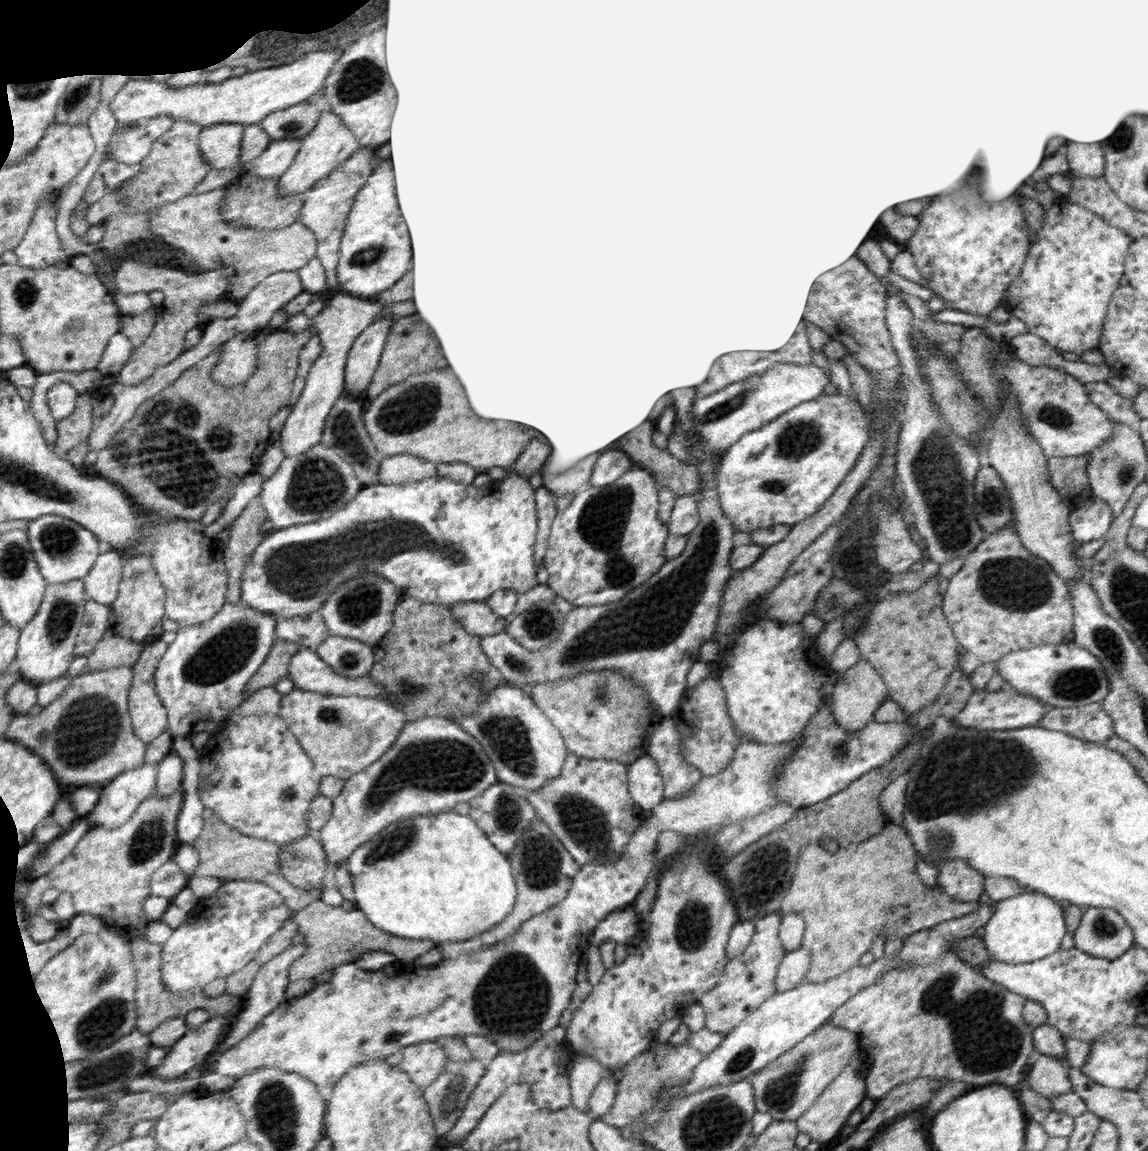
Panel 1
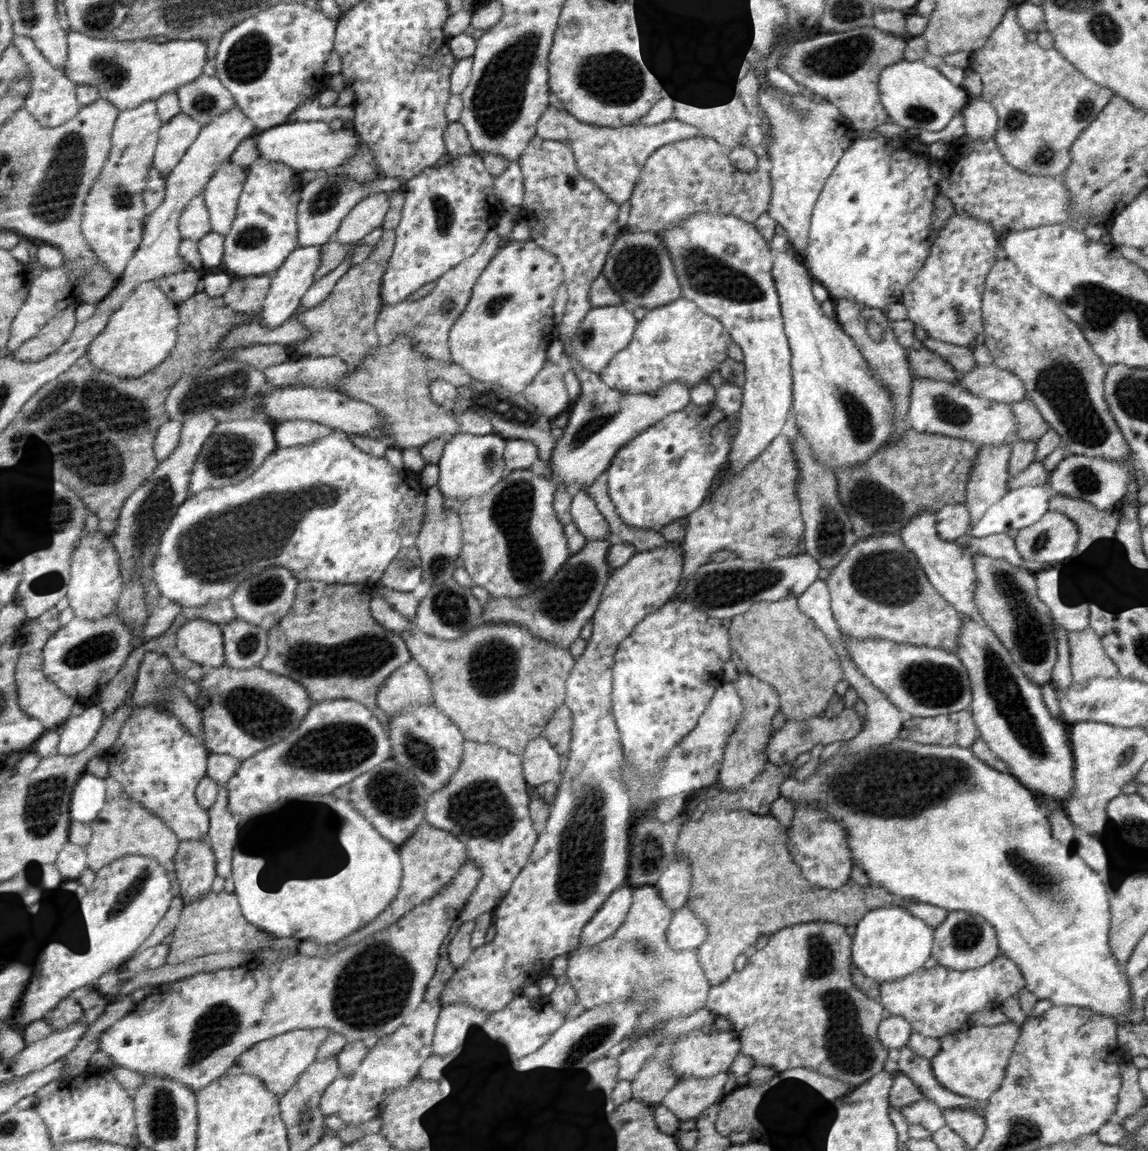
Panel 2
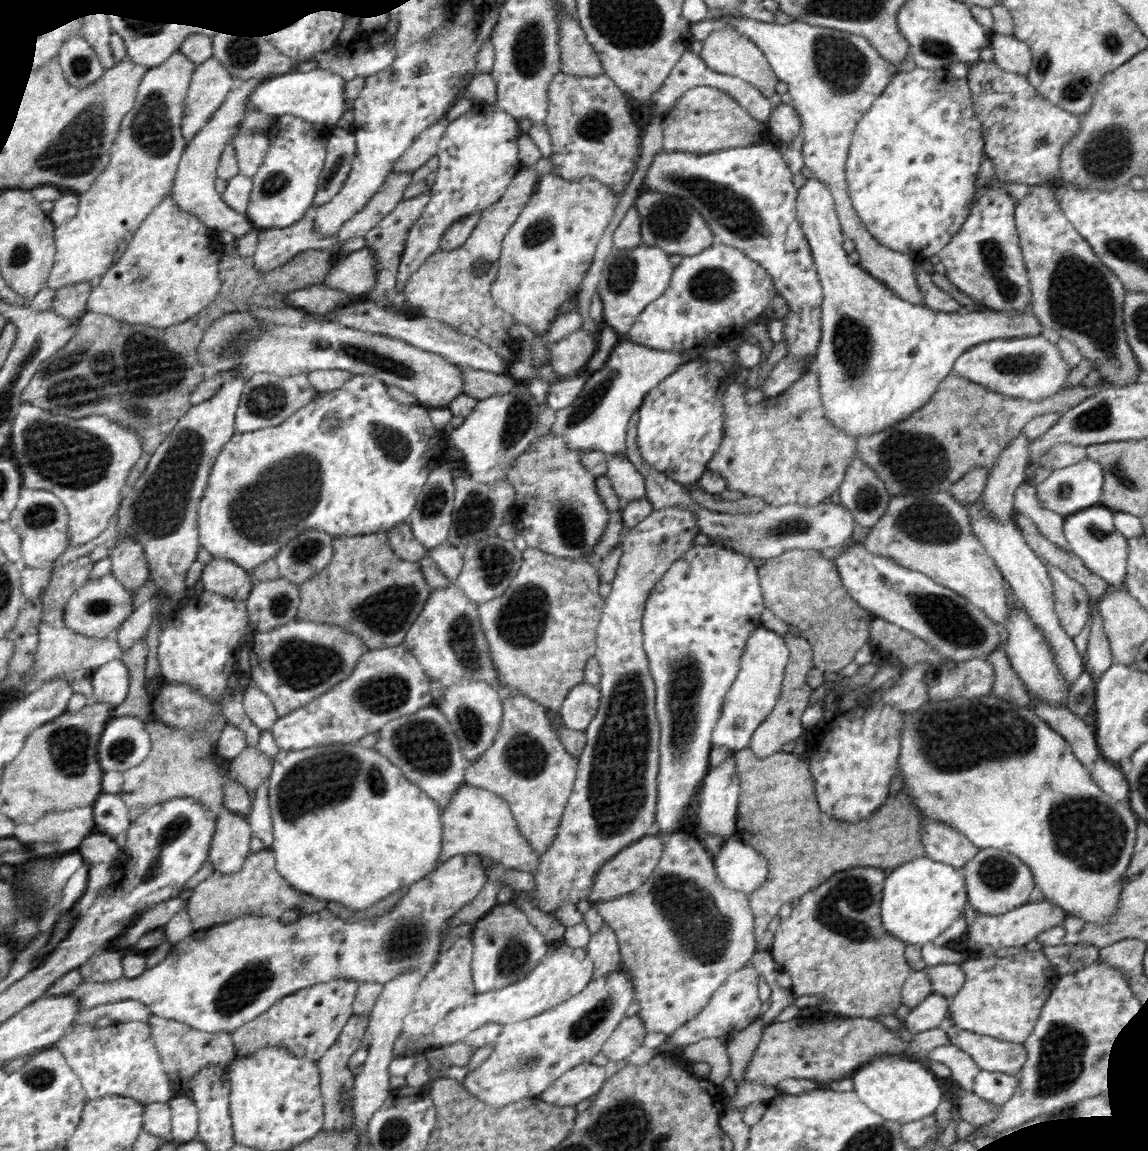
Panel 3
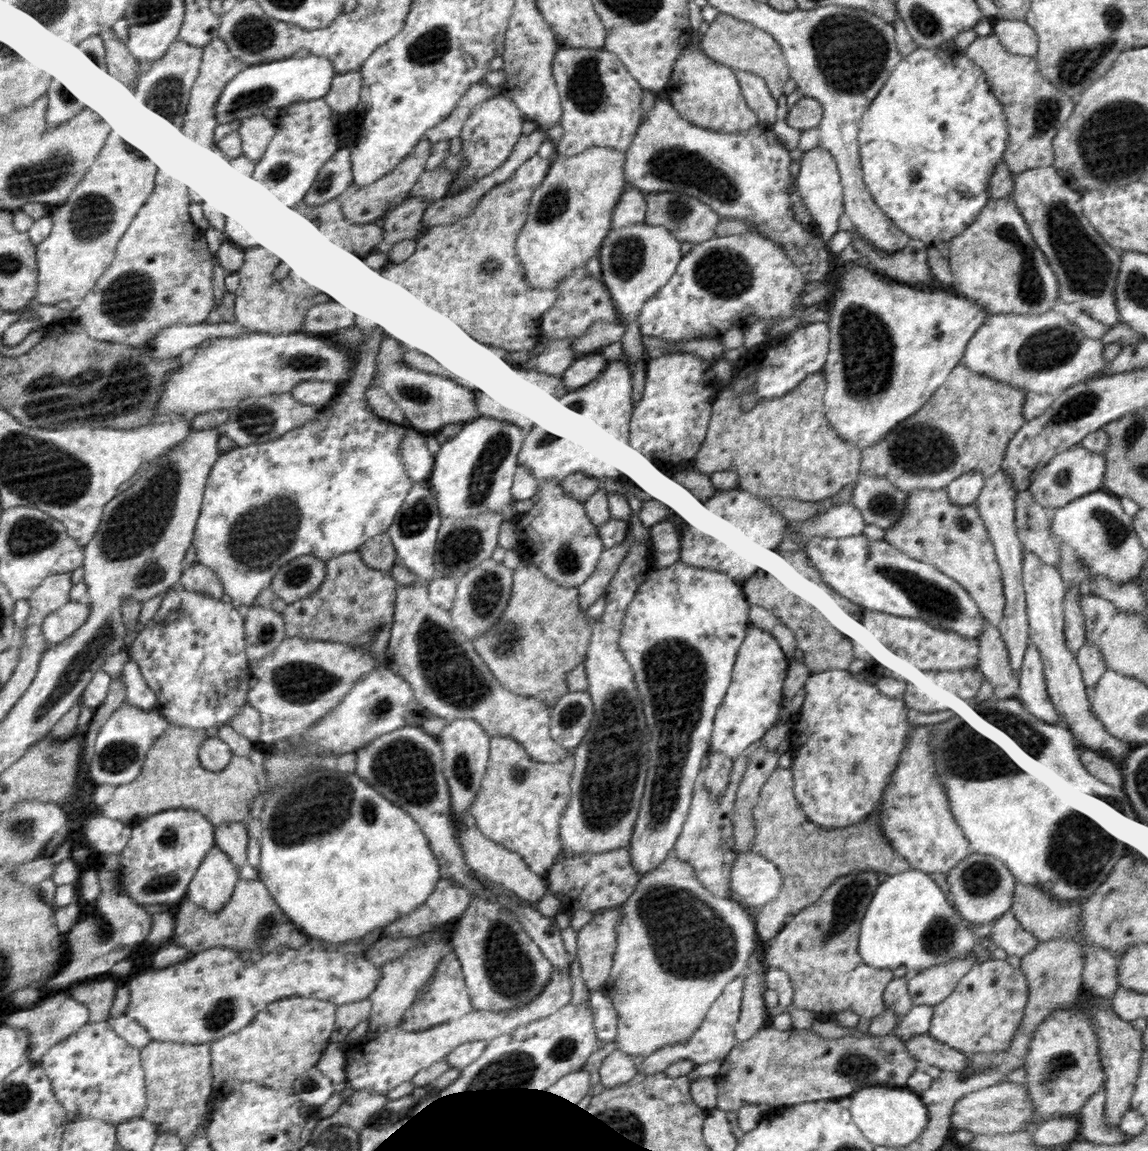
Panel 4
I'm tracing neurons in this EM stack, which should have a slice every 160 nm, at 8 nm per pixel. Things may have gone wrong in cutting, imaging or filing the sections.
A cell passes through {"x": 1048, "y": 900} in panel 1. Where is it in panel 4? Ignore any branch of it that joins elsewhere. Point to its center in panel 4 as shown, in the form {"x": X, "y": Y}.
{"x": 911, "y": 924}

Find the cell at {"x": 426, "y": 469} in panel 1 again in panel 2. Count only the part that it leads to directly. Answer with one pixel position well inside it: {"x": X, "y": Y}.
{"x": 288, "y": 434}

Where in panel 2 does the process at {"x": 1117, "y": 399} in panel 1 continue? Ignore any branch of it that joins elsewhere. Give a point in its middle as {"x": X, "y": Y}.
{"x": 925, "y": 363}

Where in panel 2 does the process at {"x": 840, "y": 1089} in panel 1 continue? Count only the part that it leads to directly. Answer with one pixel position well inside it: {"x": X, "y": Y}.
{"x": 690, "y": 1098}

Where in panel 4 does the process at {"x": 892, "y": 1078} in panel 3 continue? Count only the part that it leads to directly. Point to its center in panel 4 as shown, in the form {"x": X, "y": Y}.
{"x": 888, "y": 1117}

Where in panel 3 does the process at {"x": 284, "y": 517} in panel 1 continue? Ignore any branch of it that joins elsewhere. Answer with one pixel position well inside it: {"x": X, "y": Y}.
{"x": 268, "y": 401}

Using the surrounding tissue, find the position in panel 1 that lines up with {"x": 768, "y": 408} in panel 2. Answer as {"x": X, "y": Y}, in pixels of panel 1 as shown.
{"x": 882, "y": 420}

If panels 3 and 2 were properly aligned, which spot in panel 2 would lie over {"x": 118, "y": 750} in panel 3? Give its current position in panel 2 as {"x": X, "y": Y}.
{"x": 81, "y": 803}

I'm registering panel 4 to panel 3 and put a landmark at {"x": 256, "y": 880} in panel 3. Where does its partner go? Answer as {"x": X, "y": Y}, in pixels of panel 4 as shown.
{"x": 245, "y": 896}

